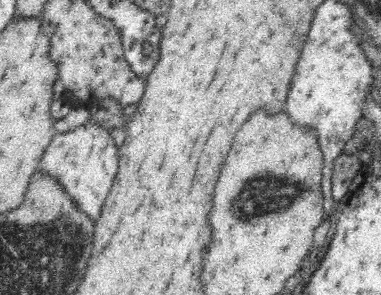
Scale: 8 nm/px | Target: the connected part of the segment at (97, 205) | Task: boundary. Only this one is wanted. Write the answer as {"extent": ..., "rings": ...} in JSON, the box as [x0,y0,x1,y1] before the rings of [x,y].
{"extent":[33,122,116,220],"rings":[[[86,122],[74,130],[56,132],[50,144],[46,146],[33,174],[40,173],[54,179],[58,187],[74,202],[78,212],[86,214],[90,220],[96,220],[116,176],[116,150],[116,144],[108,129],[99,124]]]}

